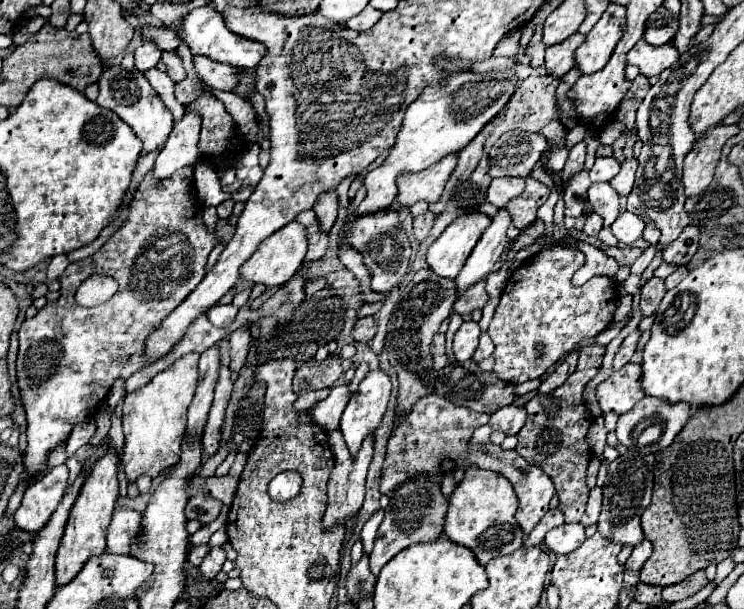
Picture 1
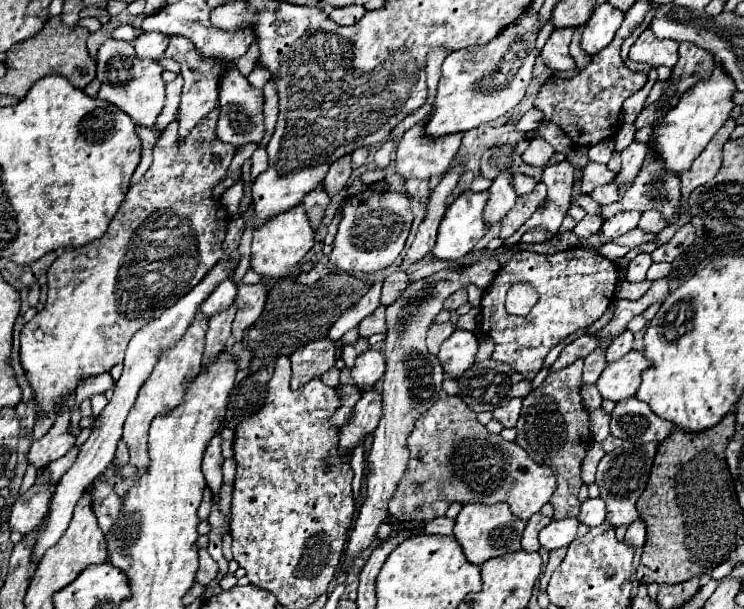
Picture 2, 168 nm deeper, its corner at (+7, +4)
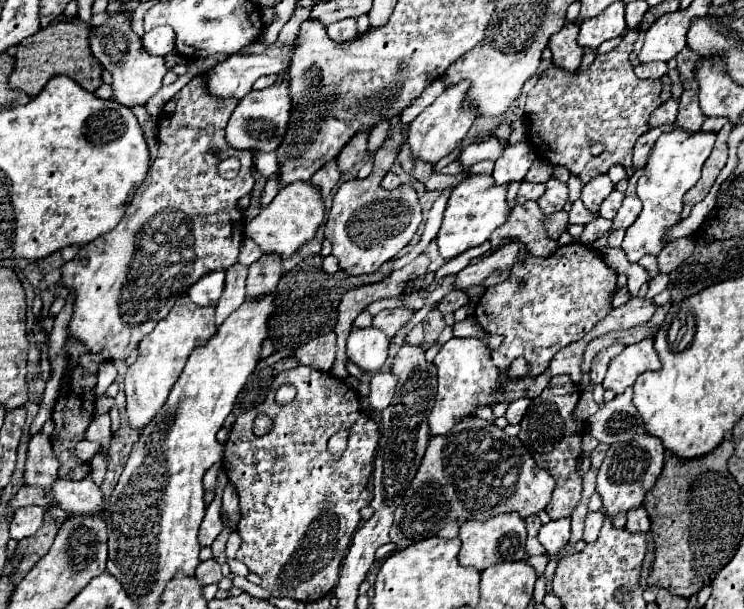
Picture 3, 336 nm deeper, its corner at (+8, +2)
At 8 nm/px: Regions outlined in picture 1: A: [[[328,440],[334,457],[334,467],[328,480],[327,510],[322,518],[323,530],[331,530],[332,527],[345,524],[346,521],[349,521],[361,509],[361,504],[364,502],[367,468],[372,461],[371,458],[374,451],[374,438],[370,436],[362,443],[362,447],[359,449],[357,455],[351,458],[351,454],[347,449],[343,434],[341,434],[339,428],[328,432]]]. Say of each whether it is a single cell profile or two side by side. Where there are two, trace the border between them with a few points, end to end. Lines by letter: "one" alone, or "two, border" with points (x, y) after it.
A: one

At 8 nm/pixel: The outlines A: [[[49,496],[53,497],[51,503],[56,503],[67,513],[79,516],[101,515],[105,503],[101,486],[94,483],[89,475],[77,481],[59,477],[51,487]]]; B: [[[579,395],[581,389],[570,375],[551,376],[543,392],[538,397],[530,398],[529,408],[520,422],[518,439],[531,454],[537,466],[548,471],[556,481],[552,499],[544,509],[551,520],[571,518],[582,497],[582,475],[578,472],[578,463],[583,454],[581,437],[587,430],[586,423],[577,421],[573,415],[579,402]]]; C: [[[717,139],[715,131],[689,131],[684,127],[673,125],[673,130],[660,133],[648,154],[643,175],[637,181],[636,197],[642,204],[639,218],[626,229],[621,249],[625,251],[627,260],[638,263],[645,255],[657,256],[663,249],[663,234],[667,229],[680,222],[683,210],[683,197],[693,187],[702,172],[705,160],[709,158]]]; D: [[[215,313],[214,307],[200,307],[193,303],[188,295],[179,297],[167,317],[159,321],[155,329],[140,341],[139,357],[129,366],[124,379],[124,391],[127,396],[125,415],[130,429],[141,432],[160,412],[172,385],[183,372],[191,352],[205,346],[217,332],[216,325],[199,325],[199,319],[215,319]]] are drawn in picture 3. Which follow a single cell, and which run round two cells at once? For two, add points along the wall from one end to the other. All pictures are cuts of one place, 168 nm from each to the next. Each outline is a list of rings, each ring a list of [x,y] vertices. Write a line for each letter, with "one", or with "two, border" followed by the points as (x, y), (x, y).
A: one
B: one
C: one
D: one

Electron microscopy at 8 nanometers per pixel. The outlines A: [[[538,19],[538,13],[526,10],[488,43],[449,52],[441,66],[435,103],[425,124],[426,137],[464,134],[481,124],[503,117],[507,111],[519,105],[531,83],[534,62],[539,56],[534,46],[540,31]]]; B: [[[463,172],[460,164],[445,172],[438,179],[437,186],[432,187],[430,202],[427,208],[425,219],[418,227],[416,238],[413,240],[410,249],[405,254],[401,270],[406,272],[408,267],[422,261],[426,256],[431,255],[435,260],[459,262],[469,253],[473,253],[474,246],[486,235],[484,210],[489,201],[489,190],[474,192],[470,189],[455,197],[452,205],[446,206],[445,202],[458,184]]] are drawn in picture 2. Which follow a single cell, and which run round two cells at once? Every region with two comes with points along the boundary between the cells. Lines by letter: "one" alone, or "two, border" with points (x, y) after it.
A: one
B: two, border (447, 206), (437, 228), (435, 243), (430, 254)

